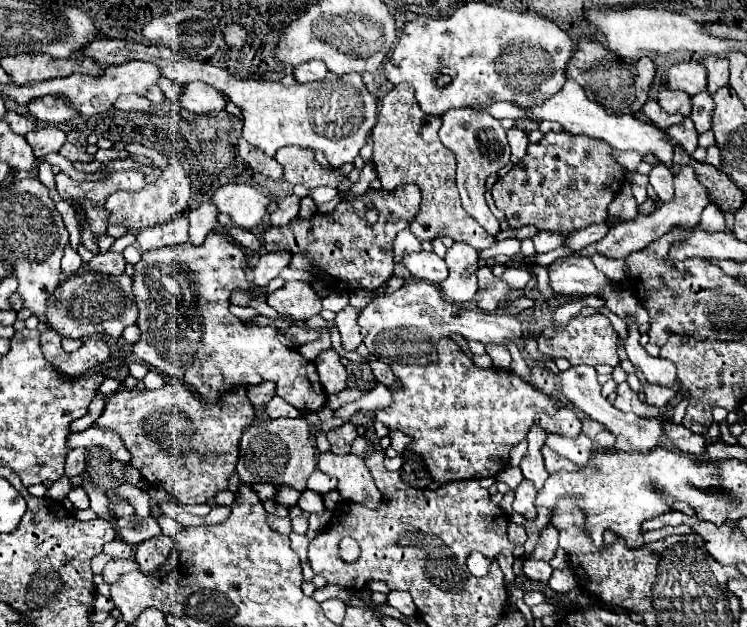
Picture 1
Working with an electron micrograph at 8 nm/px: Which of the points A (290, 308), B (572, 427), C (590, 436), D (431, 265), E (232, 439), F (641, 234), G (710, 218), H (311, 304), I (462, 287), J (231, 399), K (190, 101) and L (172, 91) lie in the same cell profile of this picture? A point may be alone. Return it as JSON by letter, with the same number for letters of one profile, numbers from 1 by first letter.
{"A":1,"B":2,"C":3,"D":4,"E":5,"F":6,"G":7,"H":1,"I":8,"J":5,"K":9,"L":10}

